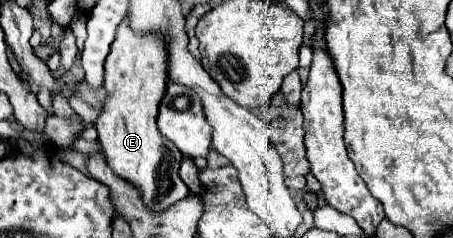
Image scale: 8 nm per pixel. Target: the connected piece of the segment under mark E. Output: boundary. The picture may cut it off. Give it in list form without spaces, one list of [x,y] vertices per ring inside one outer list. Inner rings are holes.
[[[124,16],[116,28],[116,38],[104,68],[104,88],[108,94],[102,114],[96,120],[96,130],[108,166],[140,190],[142,200],[150,210],[162,212],[188,196],[188,188],[178,176],[182,154],[156,126],[158,106],[168,84],[168,52],[164,50],[164,42],[152,38],[152,34],[132,34],[132,30],[128,30],[128,16]]]

